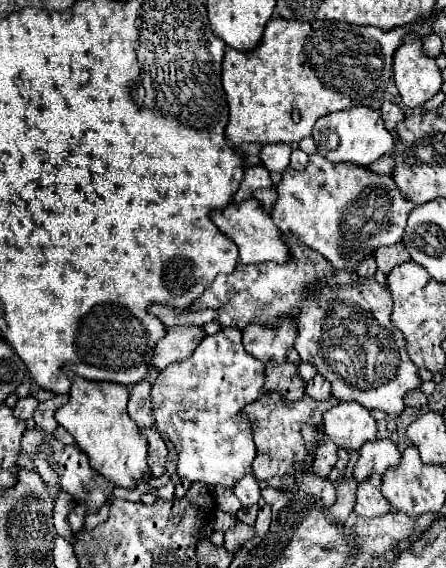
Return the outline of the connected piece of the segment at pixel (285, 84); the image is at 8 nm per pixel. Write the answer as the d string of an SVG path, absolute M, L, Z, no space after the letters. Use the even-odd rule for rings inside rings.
M284 18L270 20L256 48L246 52L228 48L224 54L222 84L230 108L226 140L234 146L244 142L300 142L312 134L314 122L324 114L354 106L380 108L392 76L392 54L404 34L404 26L380 30L332 20L312 24ZM294 108L302 114L298 124L290 116Z

